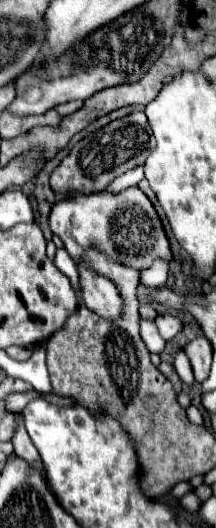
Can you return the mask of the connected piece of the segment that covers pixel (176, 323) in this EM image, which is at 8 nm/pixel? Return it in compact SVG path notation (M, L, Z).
M158 315L156 319L154 319L154 323L156 323L156 327L158 327L158 333L162 335L162 339L166 339L166 341L170 341L180 329L182 329L182 321L180 319L176 319L176 317L172 317L172 315Z

